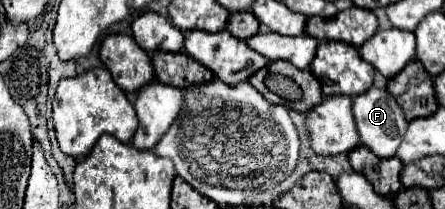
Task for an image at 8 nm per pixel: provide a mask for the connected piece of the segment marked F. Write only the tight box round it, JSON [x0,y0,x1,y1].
[352,87,408,159]

